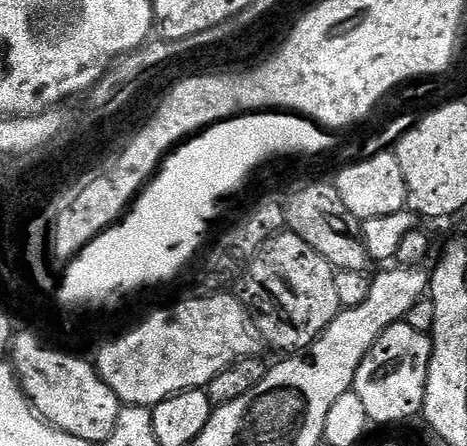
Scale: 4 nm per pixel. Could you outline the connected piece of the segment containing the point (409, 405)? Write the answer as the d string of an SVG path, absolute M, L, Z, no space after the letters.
M404 322L393 324L374 342L355 374L351 389L359 394L363 410L367 410L374 425L397 424L422 411L432 349L433 341L426 333Z

